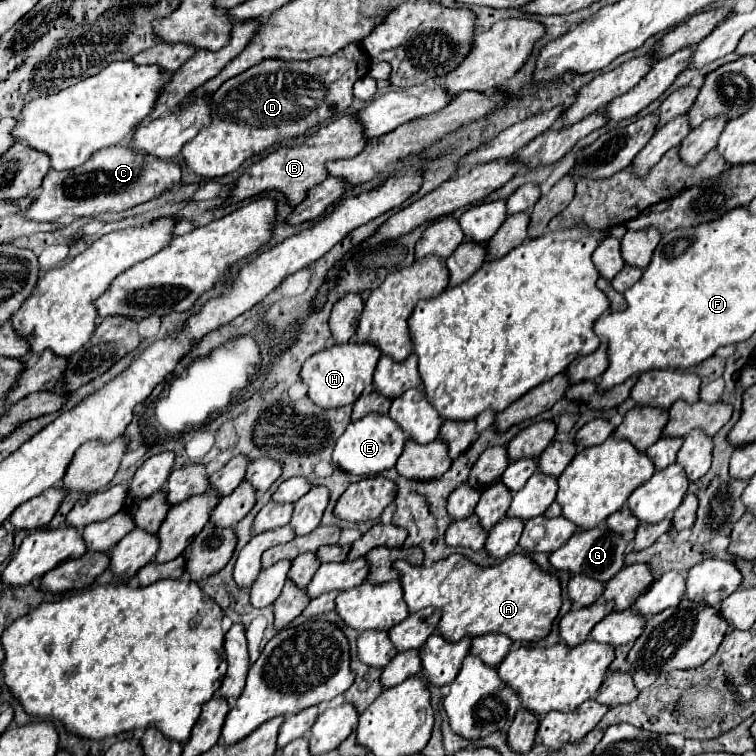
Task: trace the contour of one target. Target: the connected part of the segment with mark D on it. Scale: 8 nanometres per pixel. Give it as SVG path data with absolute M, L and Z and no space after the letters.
M349 44L333 56L317 56L303 62L267 58L221 84L213 94L213 122L183 146L183 160L203 178L231 174L245 160L261 154L269 146L295 140L327 118L337 118L347 112L353 102L353 84L369 74L369 70L369 56L359 44Z

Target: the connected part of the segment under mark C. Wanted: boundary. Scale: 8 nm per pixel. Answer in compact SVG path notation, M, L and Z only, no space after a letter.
M113 146L97 152L89 162L73 170L57 172L51 168L37 192L37 198L23 214L37 222L53 222L65 214L97 216L103 212L123 212L161 196L181 184L181 178L183 162L149 158L149 154L137 154L137 150L129 150L127 146Z

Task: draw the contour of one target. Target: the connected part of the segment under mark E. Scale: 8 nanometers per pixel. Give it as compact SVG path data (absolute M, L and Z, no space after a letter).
M369 414L357 422L351 422L343 432L343 436L335 442L333 464L337 464L343 472L351 476L377 476L383 470L389 470L395 466L405 440L407 436L389 416Z

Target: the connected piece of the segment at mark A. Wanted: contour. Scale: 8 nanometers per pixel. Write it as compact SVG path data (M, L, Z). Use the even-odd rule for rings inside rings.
M459 554L431 566L409 566L405 560L397 560L393 568L399 570L409 614L427 606L443 610L437 632L449 642L459 642L465 636L505 634L513 642L531 644L549 634L561 608L559 580L539 570L527 554L513 554L489 568L475 566Z

